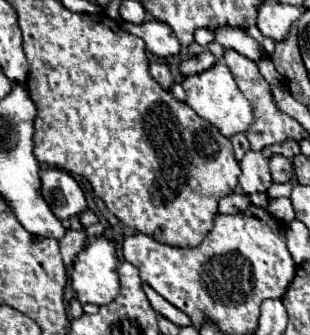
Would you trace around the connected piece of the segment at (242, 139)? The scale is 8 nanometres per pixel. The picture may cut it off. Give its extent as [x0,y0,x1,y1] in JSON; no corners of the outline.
[231,133,249,161]

